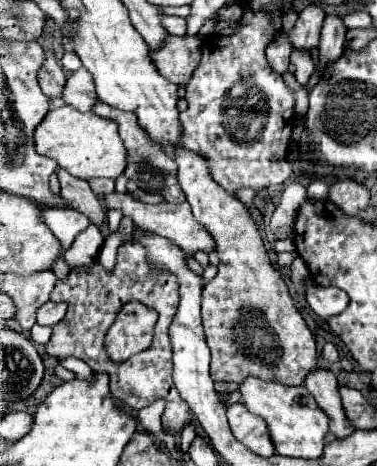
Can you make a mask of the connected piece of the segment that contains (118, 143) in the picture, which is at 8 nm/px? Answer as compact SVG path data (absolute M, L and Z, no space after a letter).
M72 106L50 110L50 114L38 124L34 140L38 154L54 158L60 168L82 180L118 178L126 168L126 146L118 136L116 122L100 118L94 112L80 112Z

